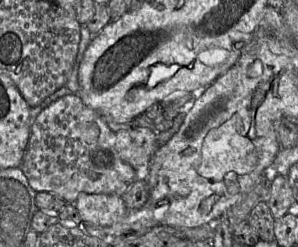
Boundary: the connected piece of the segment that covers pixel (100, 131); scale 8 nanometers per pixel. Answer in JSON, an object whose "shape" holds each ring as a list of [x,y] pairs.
{"shape":[[[73,93],[49,104],[32,121],[28,145],[20,168],[34,191],[49,192],[66,203],[74,203],[82,193],[122,196],[139,178],[138,172],[118,155],[115,133],[109,129],[103,117],[85,105],[79,95]]]}

